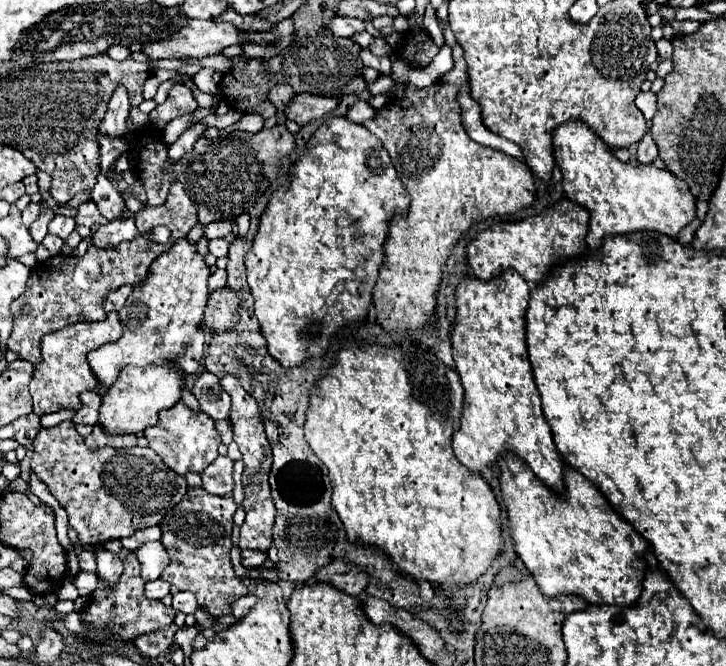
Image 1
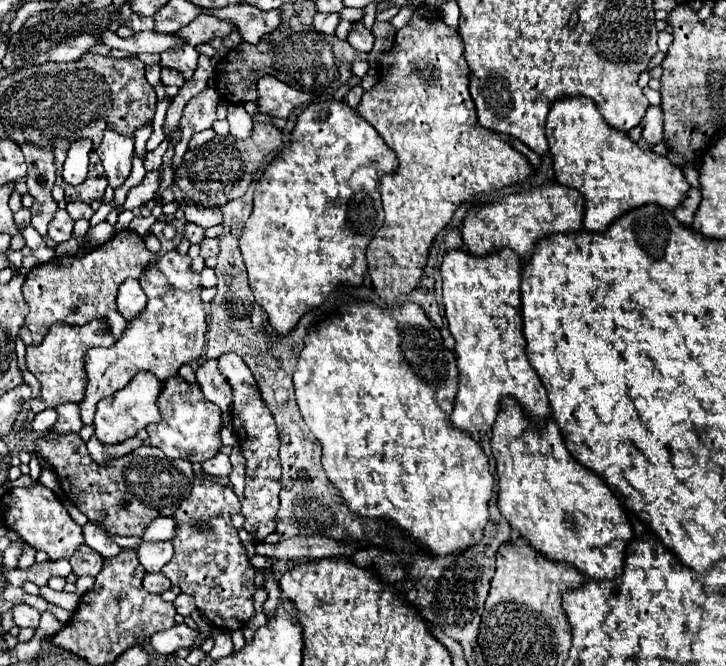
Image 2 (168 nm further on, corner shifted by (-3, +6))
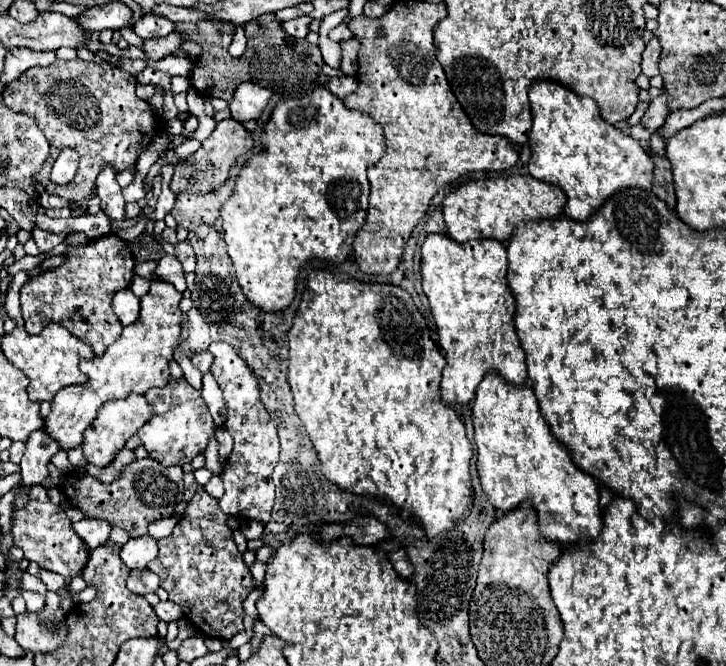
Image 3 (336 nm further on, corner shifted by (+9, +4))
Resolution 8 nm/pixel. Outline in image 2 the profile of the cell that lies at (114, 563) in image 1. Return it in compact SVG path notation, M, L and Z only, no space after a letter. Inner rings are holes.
M86 522L84 524L84 538L86 538L86 544L96 550L100 556L104 558L112 558L112 556L118 556L120 548L118 544L114 544L112 536L106 532L106 528L102 528L100 524L94 524L94 522Z

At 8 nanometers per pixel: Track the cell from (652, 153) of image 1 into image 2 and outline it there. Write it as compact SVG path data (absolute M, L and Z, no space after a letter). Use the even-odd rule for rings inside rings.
M650 106L644 120L642 120L642 136L652 142L658 144L664 138L664 114L660 106Z

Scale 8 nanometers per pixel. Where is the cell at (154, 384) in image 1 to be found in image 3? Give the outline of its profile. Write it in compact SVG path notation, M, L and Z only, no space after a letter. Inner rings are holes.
M130 394L128 398L124 400L112 400L112 402L106 402L102 408L100 408L100 414L96 414L92 426L84 432L84 442L82 442L82 448L84 448L84 456L88 462L96 464L96 466L106 466L112 462L112 458L116 456L116 452L126 444L126 440L130 436L134 436L150 418L152 418L152 412L150 412L150 404L148 400L142 396L142 394Z

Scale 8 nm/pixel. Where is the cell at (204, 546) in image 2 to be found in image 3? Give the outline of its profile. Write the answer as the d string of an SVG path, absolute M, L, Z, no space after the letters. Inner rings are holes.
M198 486L174 532L158 540L158 558L148 564L148 570L160 576L162 588L170 594L170 600L182 606L184 618L202 634L218 640L228 640L244 630L242 602L254 590L250 570L236 548L226 518L218 500L210 498L204 486Z

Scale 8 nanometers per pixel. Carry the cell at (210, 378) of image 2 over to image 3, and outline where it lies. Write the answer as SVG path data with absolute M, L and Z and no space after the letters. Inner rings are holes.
M206 350L206 352L200 352L200 354L194 354L192 356L192 364L202 372L202 374L206 374L206 372L210 372L210 366L212 366L212 360L214 360L214 356Z

